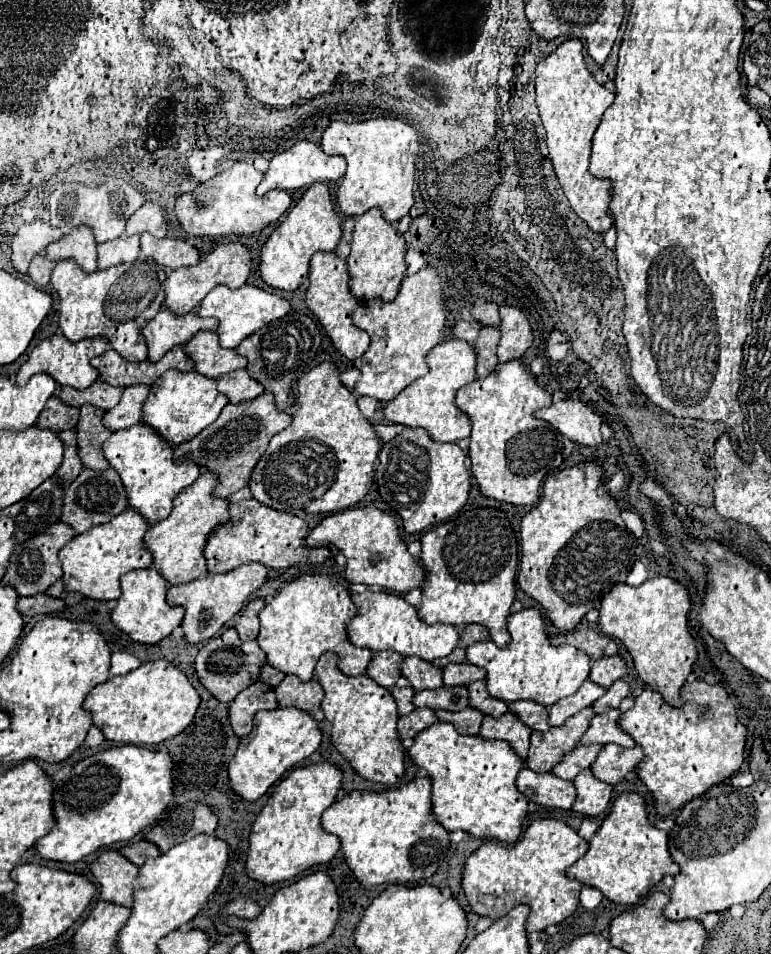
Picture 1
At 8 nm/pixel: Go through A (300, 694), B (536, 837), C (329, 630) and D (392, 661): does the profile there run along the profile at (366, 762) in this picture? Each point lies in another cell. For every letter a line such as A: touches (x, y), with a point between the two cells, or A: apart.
A: touches (322, 688)
B: apart
C: touches (336, 665)
D: touches (375, 682)

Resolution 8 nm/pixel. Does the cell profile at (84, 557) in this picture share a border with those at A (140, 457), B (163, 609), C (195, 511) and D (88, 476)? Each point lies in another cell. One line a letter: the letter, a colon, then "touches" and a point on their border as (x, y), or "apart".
A: touches (139, 514)
B: touches (126, 573)
C: touches (145, 546)
D: touches (102, 523)

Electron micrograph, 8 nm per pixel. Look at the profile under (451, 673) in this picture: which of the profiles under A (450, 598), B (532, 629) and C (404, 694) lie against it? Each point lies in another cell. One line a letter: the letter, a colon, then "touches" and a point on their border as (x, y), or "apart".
A: apart
B: touches (478, 667)
C: apart

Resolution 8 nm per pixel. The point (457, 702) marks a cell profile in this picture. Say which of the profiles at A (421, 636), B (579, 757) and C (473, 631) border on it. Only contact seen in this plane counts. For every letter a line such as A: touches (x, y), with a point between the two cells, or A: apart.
A: apart
B: apart
C: apart

